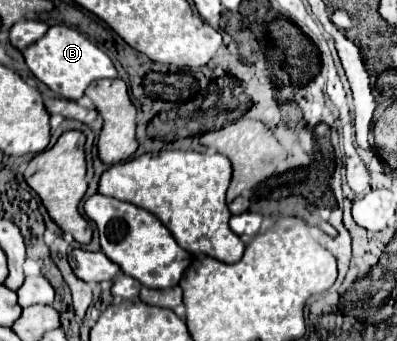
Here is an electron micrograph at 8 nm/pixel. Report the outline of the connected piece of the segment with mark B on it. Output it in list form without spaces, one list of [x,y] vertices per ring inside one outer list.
[[[66,25],[50,27],[46,31],[46,37],[42,37],[40,41],[24,49],[24,59],[36,79],[40,79],[60,97],[74,99],[74,101],[78,101],[84,95],[86,87],[92,81],[118,75],[110,57],[104,51],[100,51],[98,46],[83,33],[72,27],[66,27]]]

